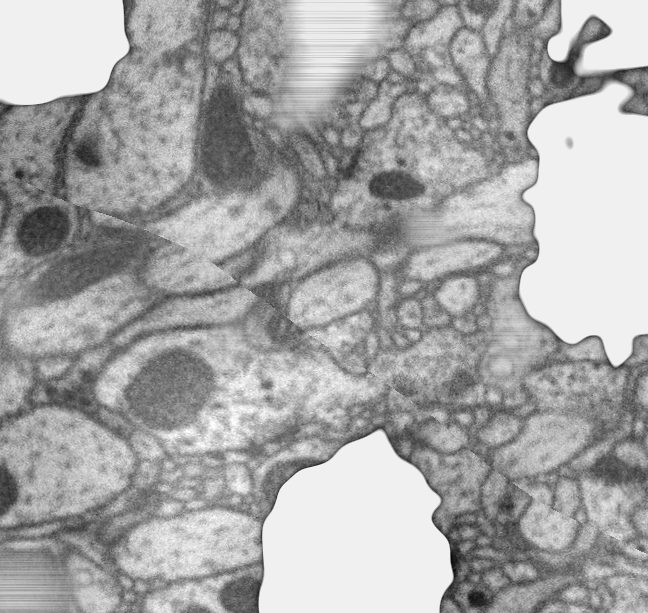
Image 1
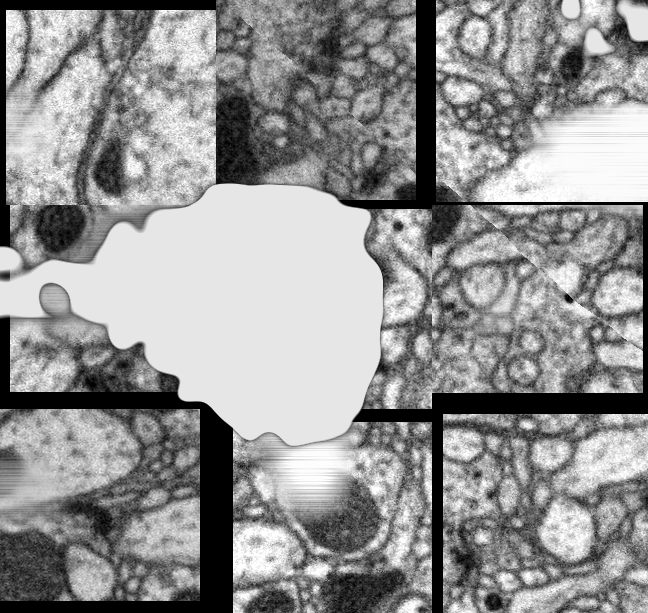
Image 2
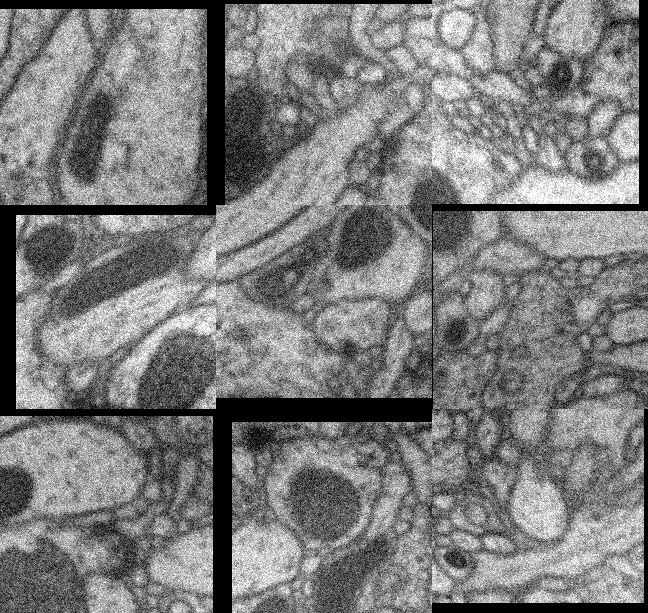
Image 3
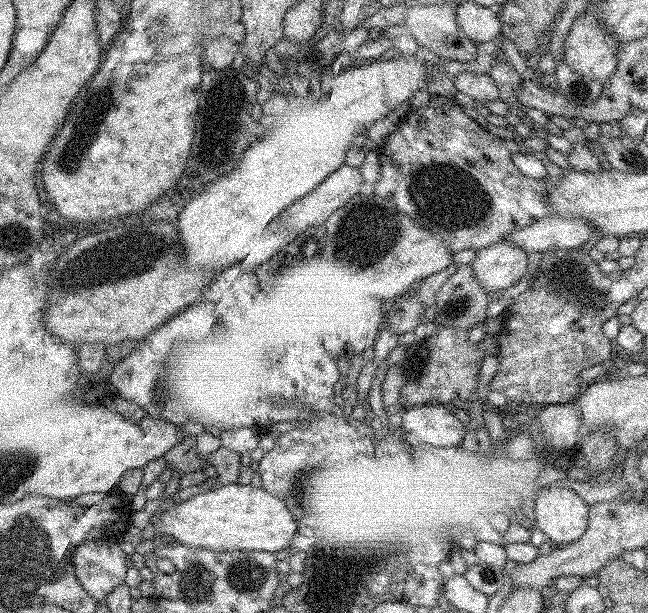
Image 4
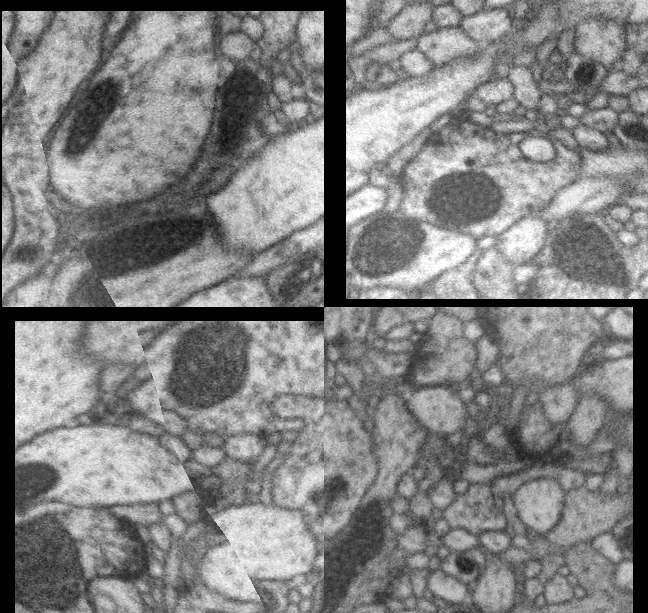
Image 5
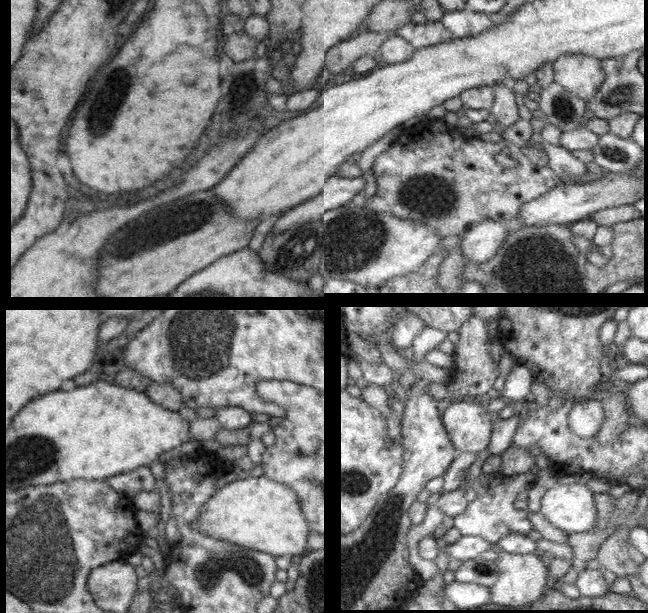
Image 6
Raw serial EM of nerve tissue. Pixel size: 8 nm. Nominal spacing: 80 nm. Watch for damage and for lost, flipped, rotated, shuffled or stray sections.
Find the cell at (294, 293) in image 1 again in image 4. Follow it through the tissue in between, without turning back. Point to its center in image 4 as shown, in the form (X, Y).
(365, 246)

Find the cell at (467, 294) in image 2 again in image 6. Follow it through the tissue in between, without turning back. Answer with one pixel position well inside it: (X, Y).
(478, 244)

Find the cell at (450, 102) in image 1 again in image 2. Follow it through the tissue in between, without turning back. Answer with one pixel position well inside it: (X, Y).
(460, 92)

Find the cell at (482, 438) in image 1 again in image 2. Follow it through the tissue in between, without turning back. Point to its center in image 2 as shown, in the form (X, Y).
(546, 454)

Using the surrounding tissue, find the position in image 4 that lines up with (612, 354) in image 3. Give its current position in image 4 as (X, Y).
(634, 343)

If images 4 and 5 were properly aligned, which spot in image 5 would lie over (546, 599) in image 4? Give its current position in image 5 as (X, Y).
(516, 587)

